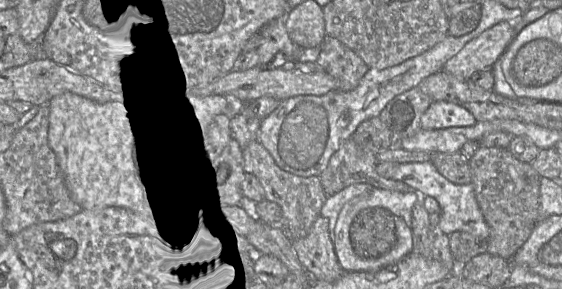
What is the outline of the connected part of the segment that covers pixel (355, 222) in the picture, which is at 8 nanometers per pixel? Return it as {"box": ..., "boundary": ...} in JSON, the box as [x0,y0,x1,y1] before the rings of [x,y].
{"box":[333,197,413,272],"boundary":[[[355,197],[343,206],[334,228],[333,248],[344,272],[376,271],[413,252],[412,231],[402,218],[380,207],[358,210],[359,202]]]}

